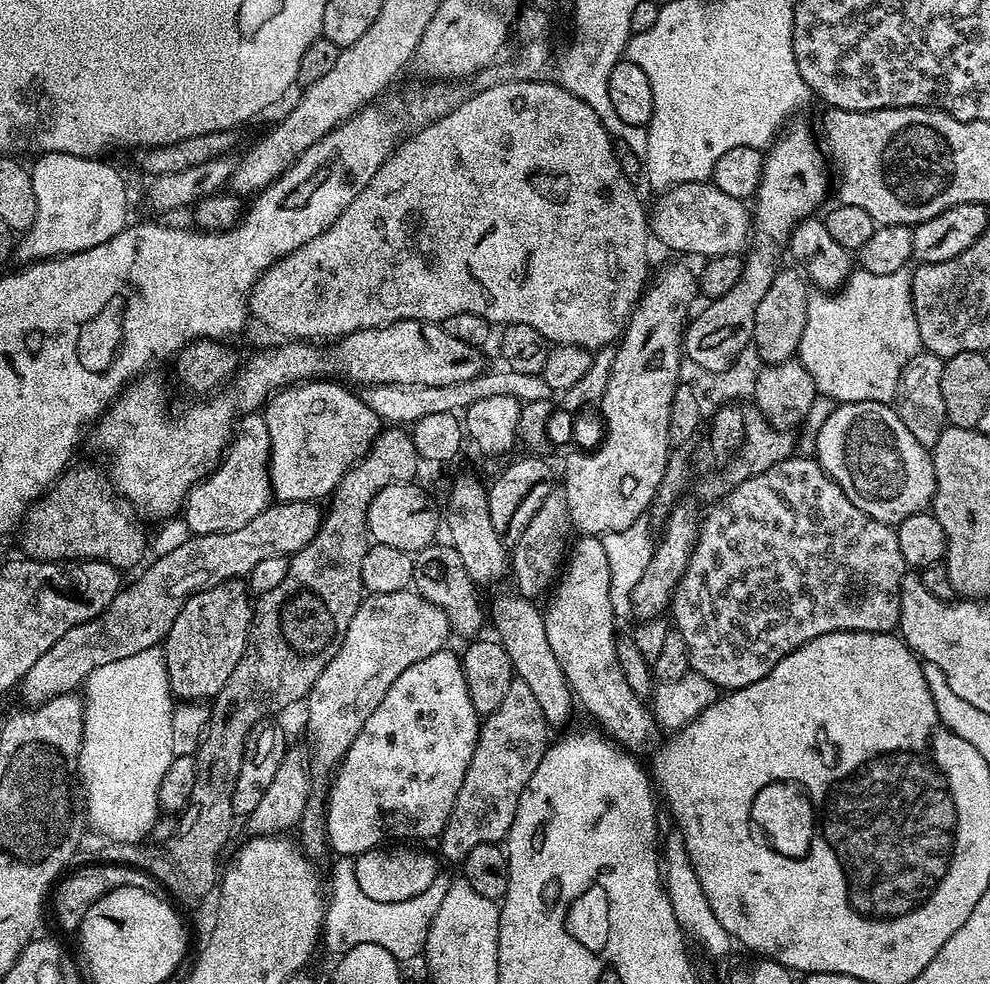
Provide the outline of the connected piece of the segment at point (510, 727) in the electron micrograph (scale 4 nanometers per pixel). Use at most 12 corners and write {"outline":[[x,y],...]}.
{"outline":[[513,682],[483,717],[438,840],[463,862],[507,837],[550,726]]}

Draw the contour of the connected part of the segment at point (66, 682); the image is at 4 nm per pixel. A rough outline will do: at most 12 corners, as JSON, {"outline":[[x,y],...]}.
{"outline":[[319,503],[269,504],[242,530],[189,535],[18,685],[79,689],[163,645],[191,596],[315,538]]}

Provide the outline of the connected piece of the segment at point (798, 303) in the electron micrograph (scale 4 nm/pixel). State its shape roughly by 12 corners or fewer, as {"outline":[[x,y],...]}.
{"outline":[[779,269],[754,314],[765,365],[799,353],[810,290]]}

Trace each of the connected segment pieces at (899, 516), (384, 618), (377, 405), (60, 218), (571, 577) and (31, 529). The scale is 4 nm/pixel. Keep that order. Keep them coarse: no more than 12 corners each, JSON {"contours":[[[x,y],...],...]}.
{"contours":[[[837,403],[814,459],[870,518],[936,493],[932,454],[892,404]],[[415,590],[365,595],[306,697],[327,781],[398,674],[447,645]],[[509,368],[447,386],[367,385],[383,421],[412,424],[499,395],[553,399],[539,373]],[[45,152],[24,262],[110,242],[128,188],[103,159]],[[600,536],[571,541],[542,612],[550,650],[617,744],[646,704],[616,660]],[[96,468],[65,472],[18,532],[29,560],[134,567],[141,521]]]}

